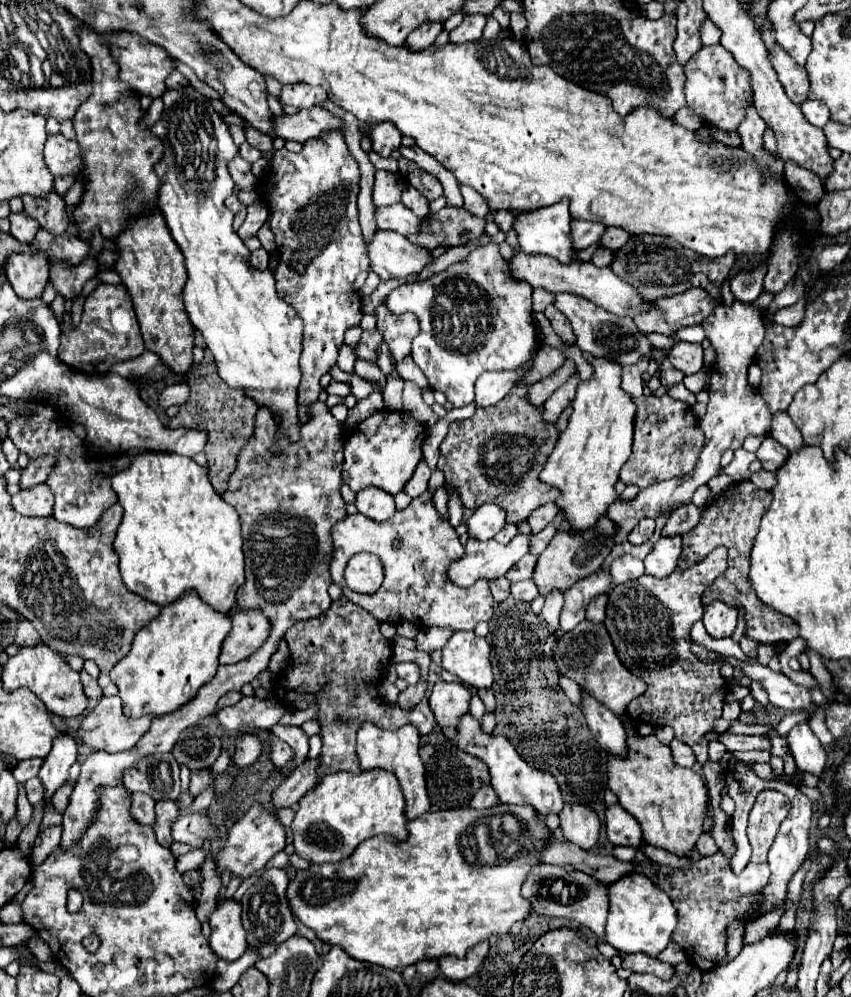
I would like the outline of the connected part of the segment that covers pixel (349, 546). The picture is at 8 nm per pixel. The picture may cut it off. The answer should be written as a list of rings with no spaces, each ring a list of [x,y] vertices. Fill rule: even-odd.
[[[425,492],[411,500],[409,510],[397,510],[397,514],[385,522],[371,520],[363,514],[347,514],[343,520],[339,520],[333,526],[333,558],[329,572],[333,582],[343,588],[343,596],[367,610],[379,622],[413,622],[425,628],[439,626],[449,630],[473,630],[479,622],[491,620],[493,596],[489,590],[489,580],[485,578],[477,580],[471,588],[465,590],[449,580],[449,566],[463,556],[465,546],[461,544],[455,528],[437,512],[431,494]],[[395,540],[399,540],[399,546],[393,546]],[[359,552],[375,554],[383,562],[385,580],[381,588],[371,596],[349,590],[343,580],[347,562]]]

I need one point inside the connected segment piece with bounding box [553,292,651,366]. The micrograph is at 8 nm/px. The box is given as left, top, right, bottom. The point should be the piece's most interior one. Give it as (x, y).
(599, 333)

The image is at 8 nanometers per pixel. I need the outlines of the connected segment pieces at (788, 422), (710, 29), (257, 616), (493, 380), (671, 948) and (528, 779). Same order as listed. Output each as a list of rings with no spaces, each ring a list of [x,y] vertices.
[[[779,412],[773,416],[773,426],[771,426],[771,432],[769,432],[777,442],[785,444],[787,450],[797,450],[803,446],[803,438],[801,438],[801,432],[795,428],[793,420],[789,418],[787,412]]]
[[[705,18],[701,24],[701,42],[715,44],[715,42],[719,42],[719,38],[721,38],[721,28],[715,22],[711,22],[709,18]]]
[[[259,610],[235,612],[233,630],[221,646],[219,664],[237,664],[251,656],[269,636],[269,620]]]
[[[529,368],[525,370],[503,370],[503,372],[485,372],[481,374],[481,378],[477,378],[475,382],[475,404],[477,406],[493,406],[497,402],[501,402],[509,390],[517,384],[519,378],[523,378],[529,372]]]
[[[671,942],[671,944],[661,952],[661,960],[667,962],[667,964],[671,964],[671,966],[677,966],[679,962],[687,960],[687,956],[685,956],[685,950],[683,950],[679,944]]]
[[[465,712],[457,720],[457,734],[453,738],[453,744],[457,744],[463,752],[469,752],[469,754],[481,758],[489,766],[491,786],[497,790],[497,796],[499,796],[501,804],[531,804],[541,816],[547,816],[551,812],[555,812],[555,814],[561,812],[563,800],[561,800],[561,792],[559,792],[559,786],[557,786],[555,778],[549,772],[531,768],[517,754],[517,750],[515,750],[515,746],[511,744],[509,738],[485,732],[481,722],[471,712]]]

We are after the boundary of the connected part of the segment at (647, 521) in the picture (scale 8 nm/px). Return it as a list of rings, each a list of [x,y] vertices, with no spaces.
[[[641,518],[639,524],[629,532],[629,542],[631,544],[643,544],[647,542],[655,532],[655,520],[653,518]]]

